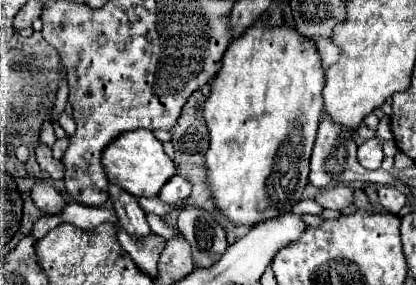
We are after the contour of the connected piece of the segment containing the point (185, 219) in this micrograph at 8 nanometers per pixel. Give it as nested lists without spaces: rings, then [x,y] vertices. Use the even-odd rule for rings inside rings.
[[[182,209],[176,227],[184,233],[184,237],[188,237],[194,267],[210,267],[228,247],[224,229],[202,209]]]

